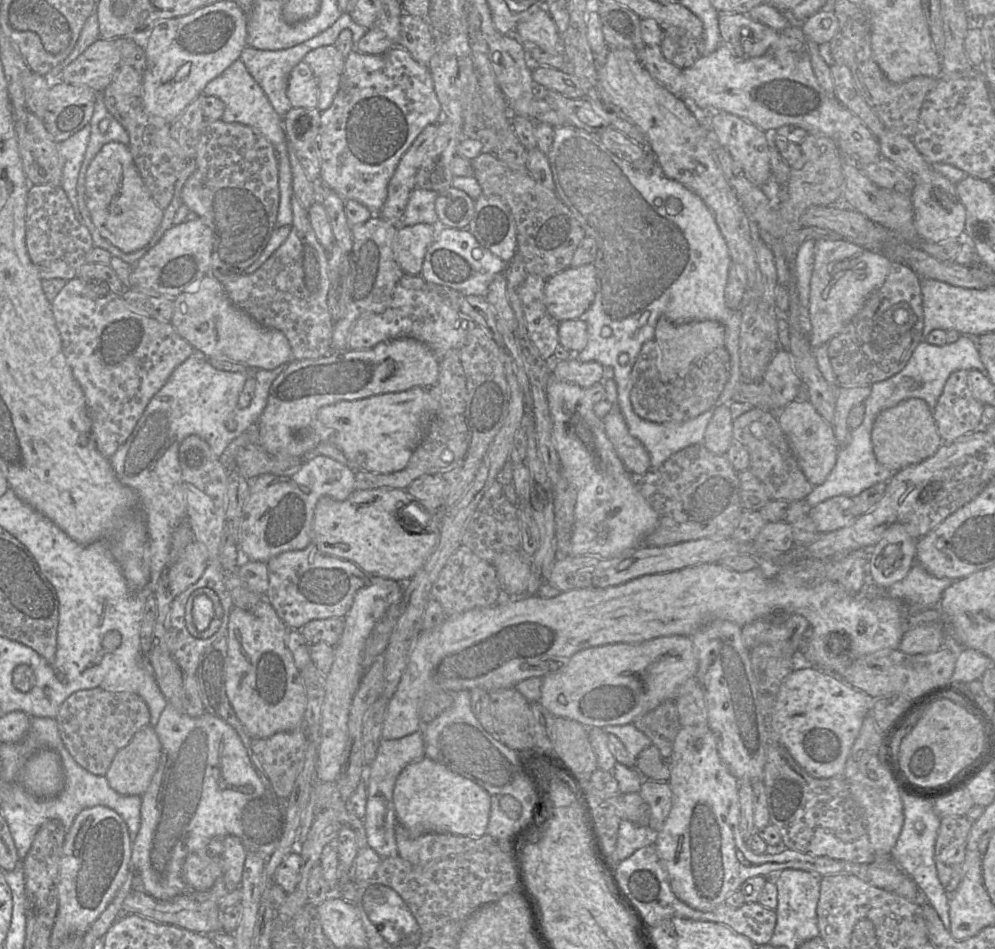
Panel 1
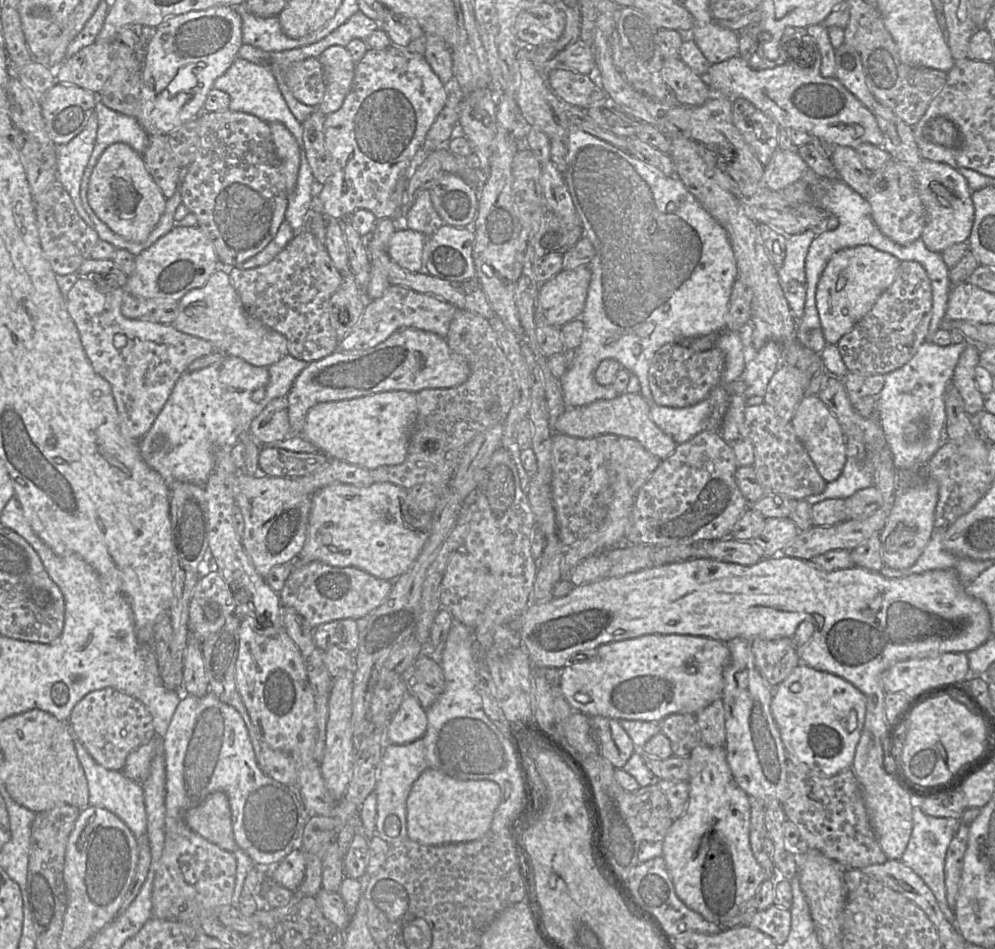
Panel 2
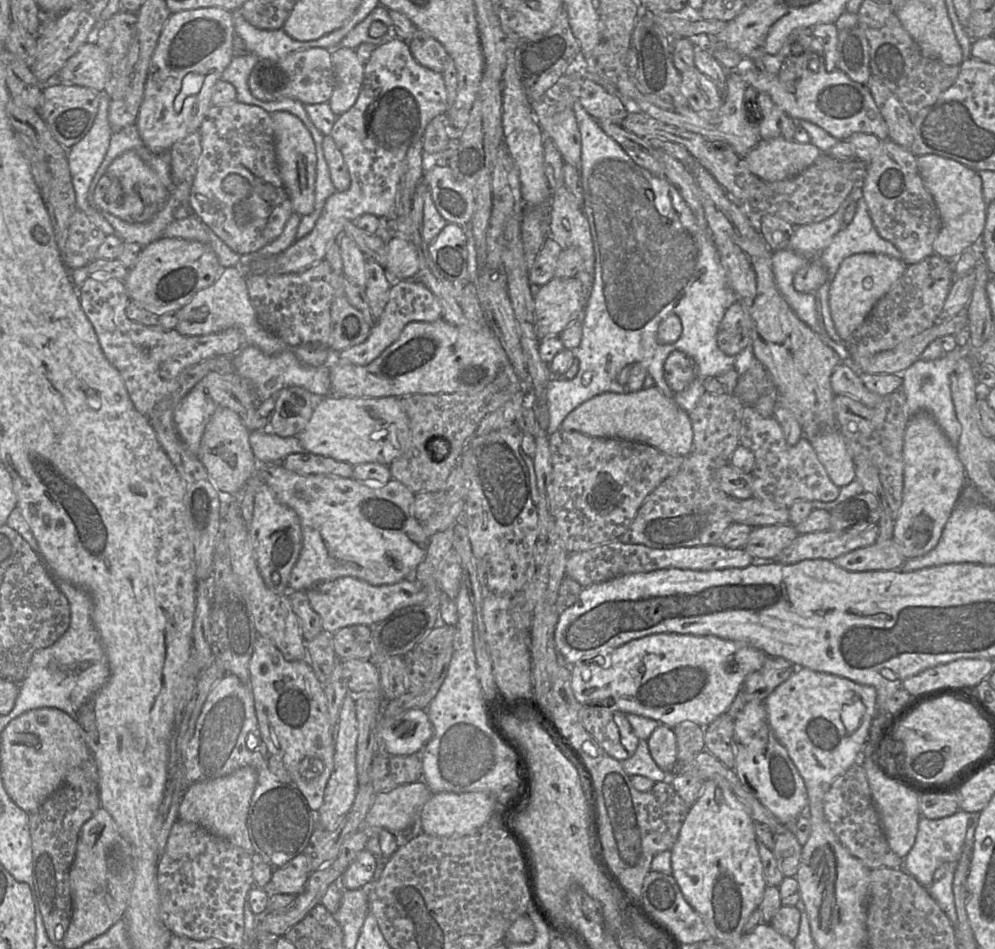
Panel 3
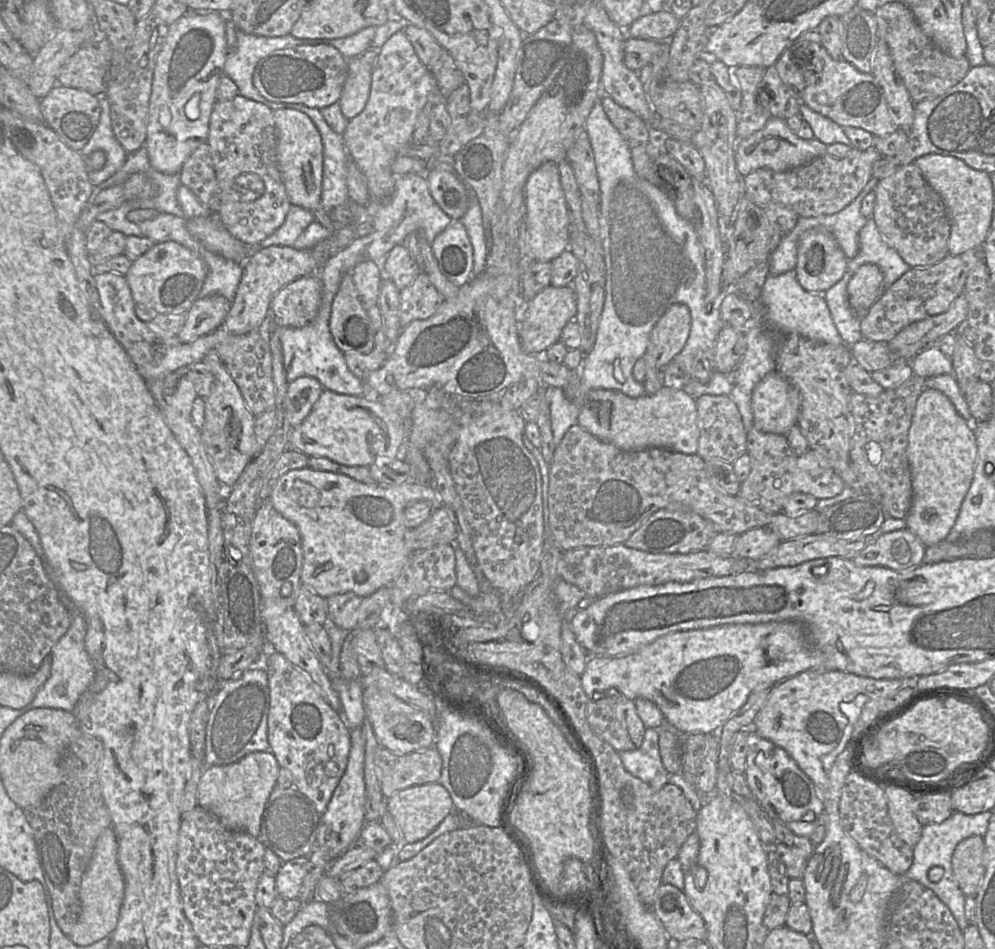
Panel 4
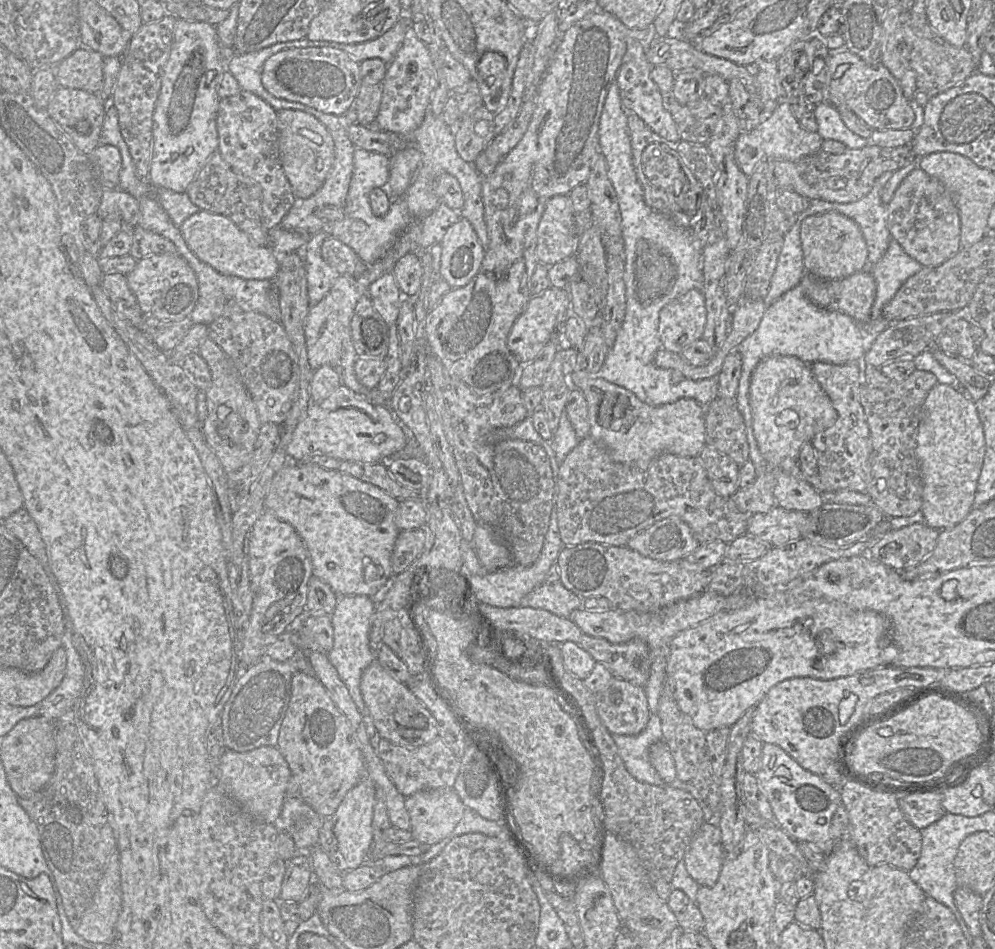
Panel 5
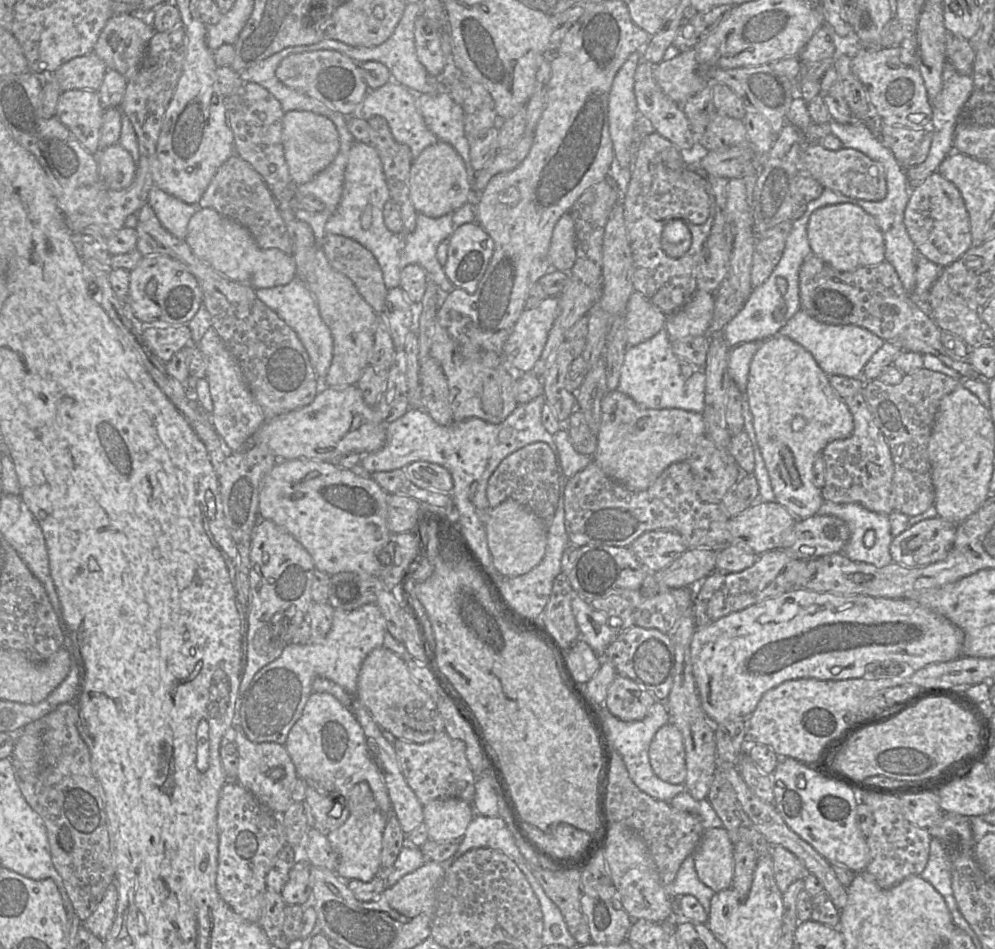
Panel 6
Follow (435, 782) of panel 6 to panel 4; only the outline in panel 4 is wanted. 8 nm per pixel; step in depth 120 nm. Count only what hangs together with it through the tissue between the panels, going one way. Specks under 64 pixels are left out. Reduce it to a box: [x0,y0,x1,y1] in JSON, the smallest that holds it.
[375,746,442,798]

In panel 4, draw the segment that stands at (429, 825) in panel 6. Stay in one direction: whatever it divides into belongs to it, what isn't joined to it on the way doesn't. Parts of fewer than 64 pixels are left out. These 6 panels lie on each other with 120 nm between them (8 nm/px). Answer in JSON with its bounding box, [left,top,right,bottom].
[386,782,455,843]

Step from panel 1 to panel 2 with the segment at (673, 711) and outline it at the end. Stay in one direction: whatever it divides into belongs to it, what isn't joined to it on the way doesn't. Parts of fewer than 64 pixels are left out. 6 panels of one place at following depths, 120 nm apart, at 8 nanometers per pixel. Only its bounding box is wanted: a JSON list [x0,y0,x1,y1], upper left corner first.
[659,714,701,757]

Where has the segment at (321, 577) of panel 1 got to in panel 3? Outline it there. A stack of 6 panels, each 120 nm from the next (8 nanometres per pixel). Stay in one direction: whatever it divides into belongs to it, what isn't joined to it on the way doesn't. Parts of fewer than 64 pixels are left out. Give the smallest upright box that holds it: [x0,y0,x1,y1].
[305,576,426,635]

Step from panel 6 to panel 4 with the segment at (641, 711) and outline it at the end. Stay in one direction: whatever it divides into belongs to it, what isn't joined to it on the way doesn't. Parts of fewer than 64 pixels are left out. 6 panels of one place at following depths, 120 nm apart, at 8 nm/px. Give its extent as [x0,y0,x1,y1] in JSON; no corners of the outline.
[586,688,646,752]

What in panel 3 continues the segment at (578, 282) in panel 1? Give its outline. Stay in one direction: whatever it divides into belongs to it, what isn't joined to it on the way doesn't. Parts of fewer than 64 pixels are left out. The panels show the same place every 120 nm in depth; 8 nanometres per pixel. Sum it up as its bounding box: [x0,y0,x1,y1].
[535,277,584,340]

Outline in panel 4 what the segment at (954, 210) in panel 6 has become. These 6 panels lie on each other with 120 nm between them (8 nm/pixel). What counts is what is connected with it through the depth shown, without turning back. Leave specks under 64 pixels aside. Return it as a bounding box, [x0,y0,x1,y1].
[873,163,950,267]

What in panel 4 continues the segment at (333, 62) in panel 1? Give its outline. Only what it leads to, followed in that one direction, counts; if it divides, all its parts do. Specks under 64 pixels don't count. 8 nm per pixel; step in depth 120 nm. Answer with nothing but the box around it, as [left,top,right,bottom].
[338,57,372,120]

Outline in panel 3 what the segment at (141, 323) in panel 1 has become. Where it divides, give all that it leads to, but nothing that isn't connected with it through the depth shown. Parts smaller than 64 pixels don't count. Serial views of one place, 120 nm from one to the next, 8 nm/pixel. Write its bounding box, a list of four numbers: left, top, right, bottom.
[79,273,245,420]

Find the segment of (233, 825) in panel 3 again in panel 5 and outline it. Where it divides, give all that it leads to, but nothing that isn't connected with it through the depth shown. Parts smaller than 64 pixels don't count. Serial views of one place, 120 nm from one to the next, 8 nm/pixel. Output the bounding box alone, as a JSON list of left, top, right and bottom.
[215,746,291,824]

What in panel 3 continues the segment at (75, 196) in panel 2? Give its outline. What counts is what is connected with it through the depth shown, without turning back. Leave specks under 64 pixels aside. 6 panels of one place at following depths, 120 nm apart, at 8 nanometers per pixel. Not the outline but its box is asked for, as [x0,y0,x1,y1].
[67,92,113,209]

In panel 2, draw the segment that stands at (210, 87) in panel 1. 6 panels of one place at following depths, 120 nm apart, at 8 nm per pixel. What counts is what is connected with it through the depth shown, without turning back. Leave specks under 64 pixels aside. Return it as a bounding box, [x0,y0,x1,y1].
[213,56,313,233]

